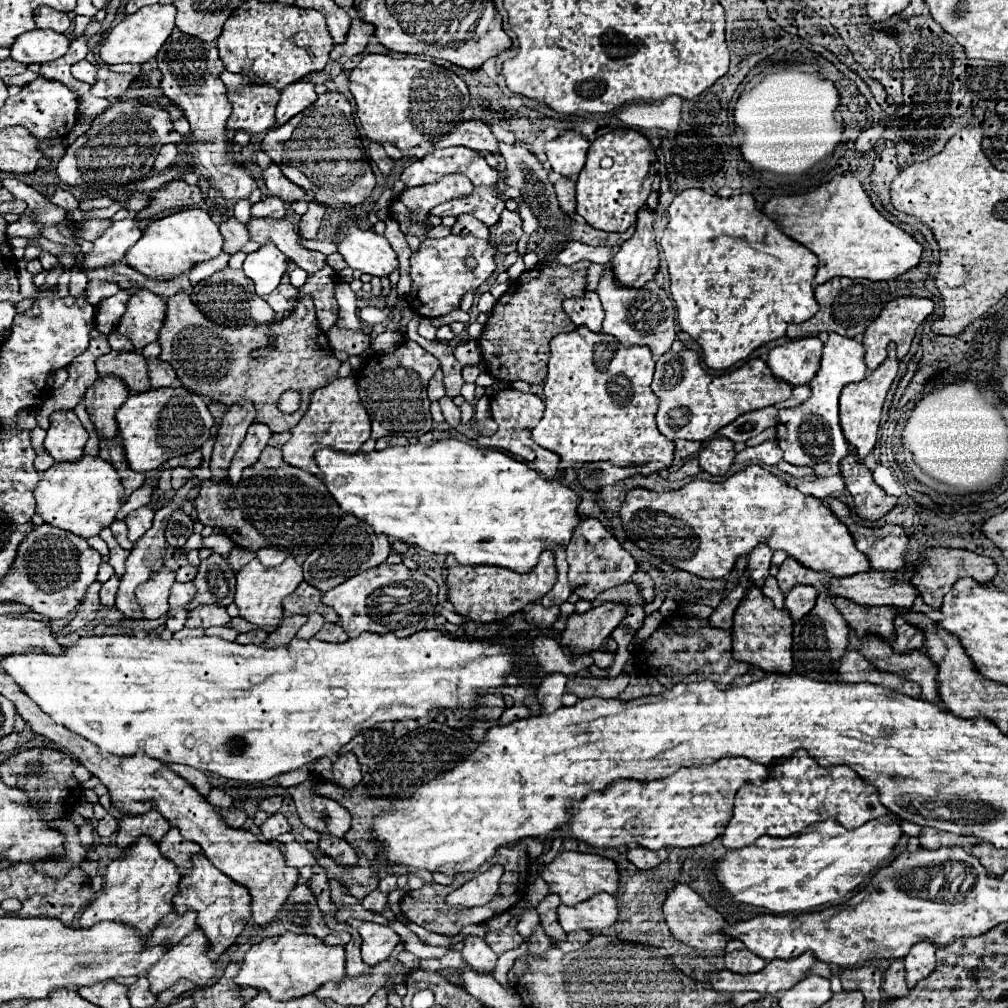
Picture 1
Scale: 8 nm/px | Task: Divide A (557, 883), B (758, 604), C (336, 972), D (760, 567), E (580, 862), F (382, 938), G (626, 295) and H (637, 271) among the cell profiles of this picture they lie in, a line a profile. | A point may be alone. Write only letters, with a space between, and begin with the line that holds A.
A E
B
C
D
F
G
H

